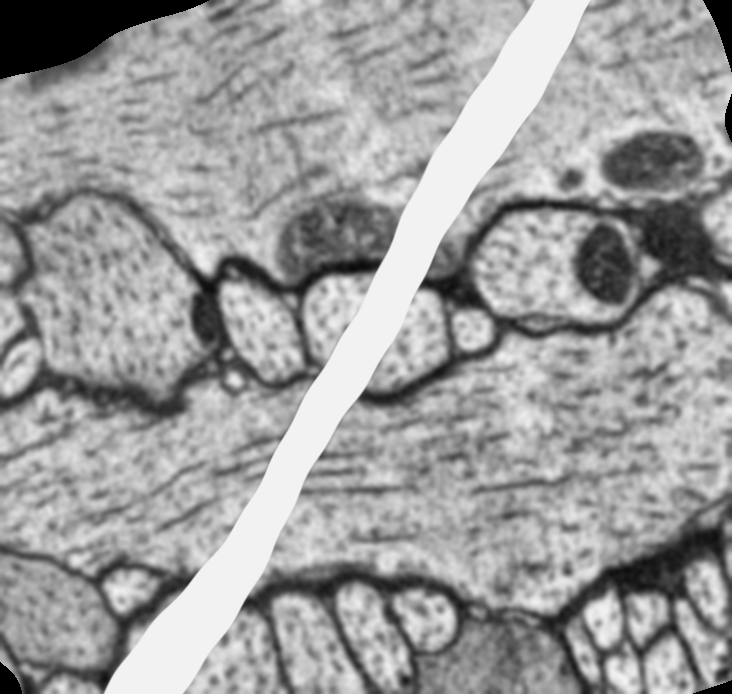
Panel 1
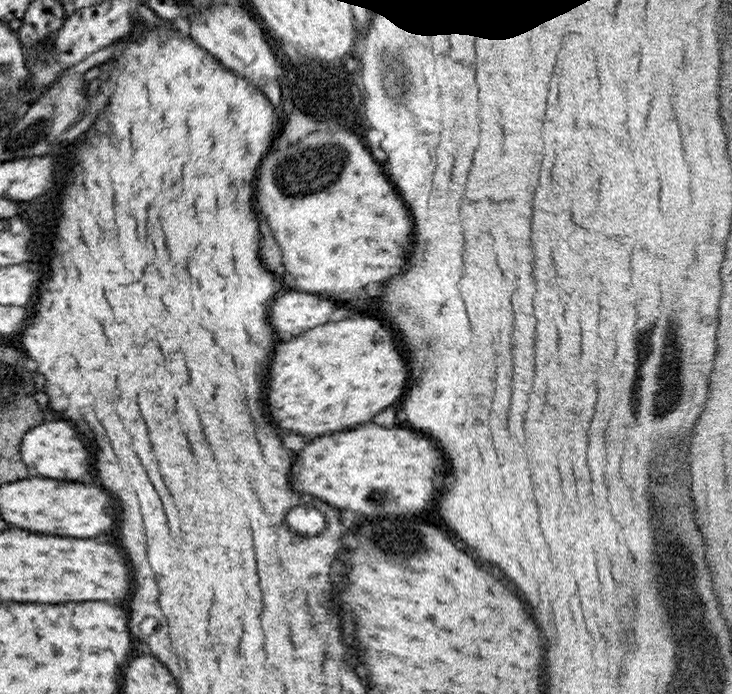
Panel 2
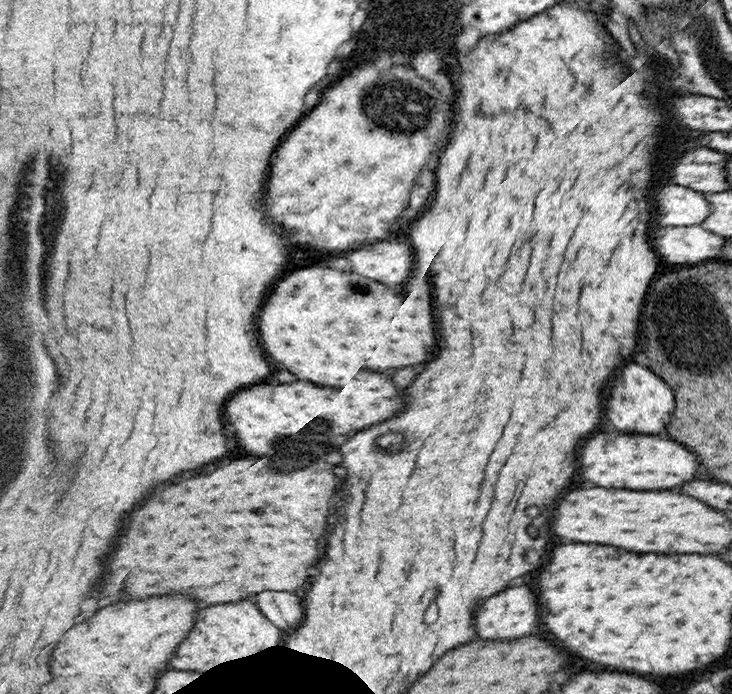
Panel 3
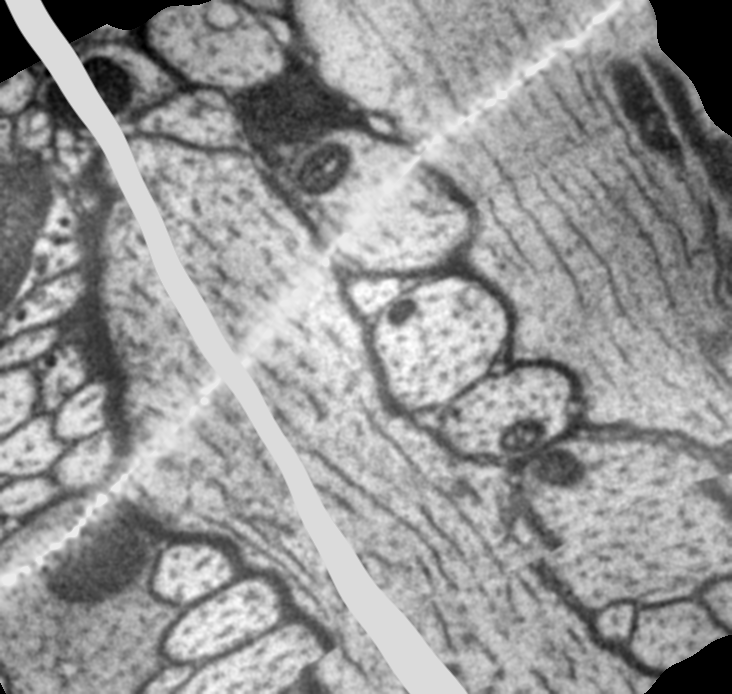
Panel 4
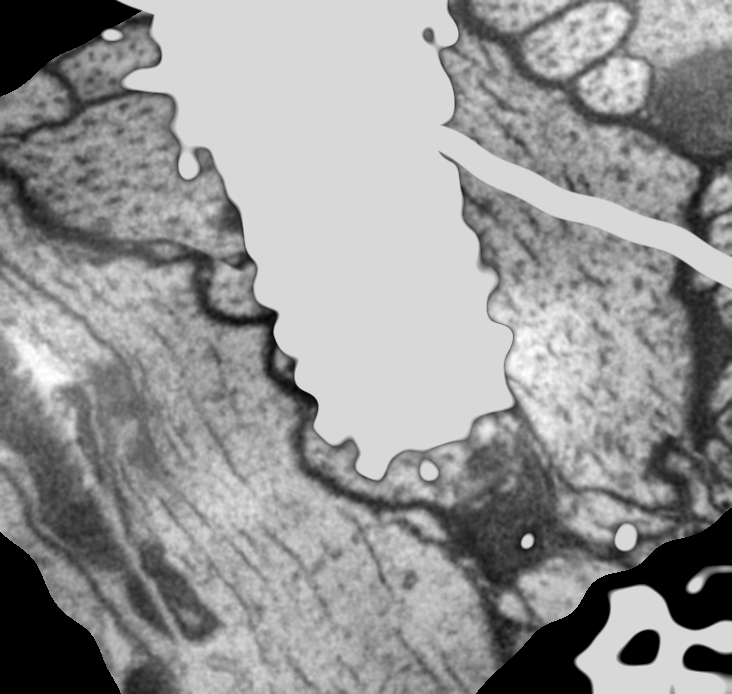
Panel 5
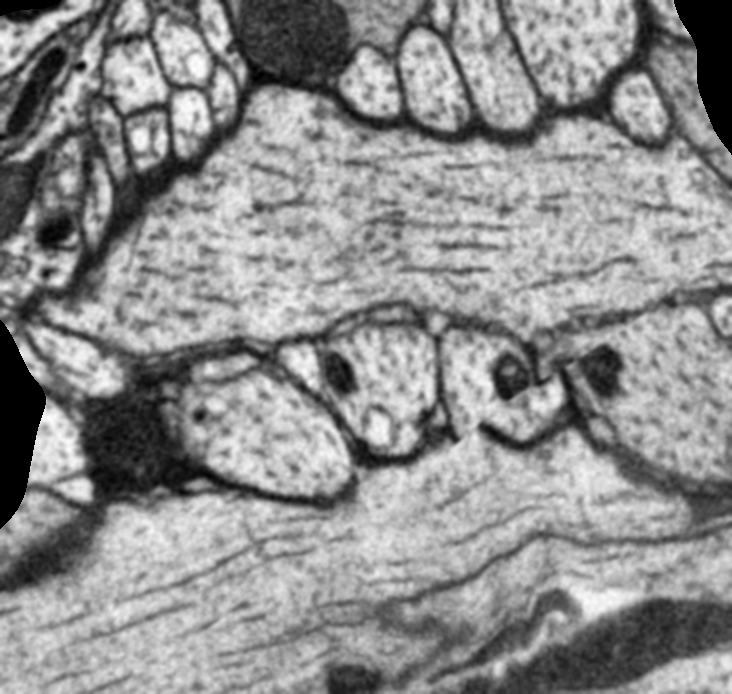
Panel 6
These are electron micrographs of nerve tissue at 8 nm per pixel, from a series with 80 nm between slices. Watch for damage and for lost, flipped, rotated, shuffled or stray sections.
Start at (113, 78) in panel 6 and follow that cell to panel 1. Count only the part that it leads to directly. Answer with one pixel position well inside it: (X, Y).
(670, 686)

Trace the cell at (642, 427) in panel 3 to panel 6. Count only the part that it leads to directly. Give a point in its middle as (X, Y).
(368, 85)

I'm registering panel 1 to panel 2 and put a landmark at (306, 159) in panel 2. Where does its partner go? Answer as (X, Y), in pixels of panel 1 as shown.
(609, 268)

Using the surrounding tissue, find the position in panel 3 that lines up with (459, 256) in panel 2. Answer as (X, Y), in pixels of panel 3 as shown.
(229, 189)

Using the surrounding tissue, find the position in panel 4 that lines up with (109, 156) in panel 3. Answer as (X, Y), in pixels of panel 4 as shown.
(584, 107)

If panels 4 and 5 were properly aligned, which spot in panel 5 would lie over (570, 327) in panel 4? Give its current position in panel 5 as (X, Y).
(213, 356)

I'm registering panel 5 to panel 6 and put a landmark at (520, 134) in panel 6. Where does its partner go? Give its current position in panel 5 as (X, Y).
(462, 22)

